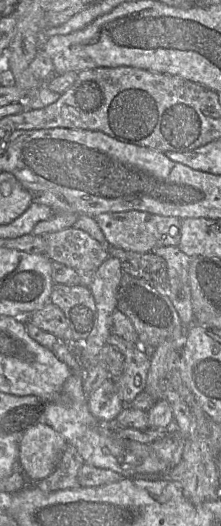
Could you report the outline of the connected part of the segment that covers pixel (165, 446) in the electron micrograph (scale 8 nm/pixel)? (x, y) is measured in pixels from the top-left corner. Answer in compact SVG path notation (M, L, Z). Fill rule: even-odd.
M57 340L52 346L55 356L70 368L70 375L63 384L59 400L46 403L41 414L35 413L36 423L50 426L63 436L66 442L74 446L84 464L111 470L125 478L133 478L139 474L166 474L178 464L183 456L183 440L179 437L166 437L151 443L140 443L118 437L107 424L100 423L88 409L88 396L84 393L82 382L85 369L80 365L72 347L72 343Z

